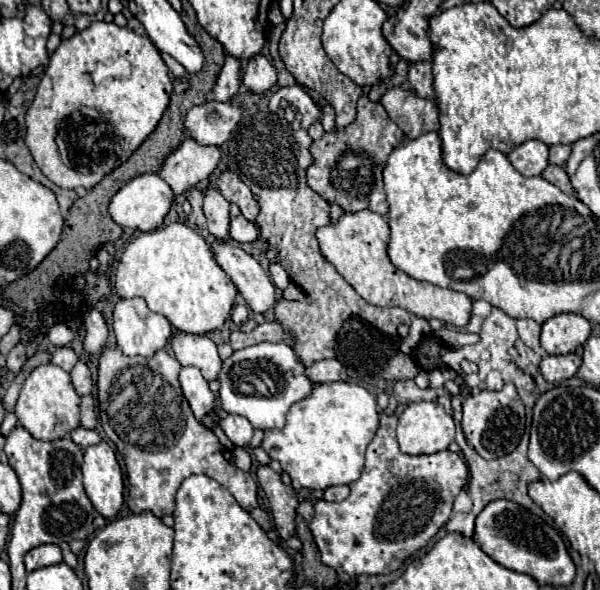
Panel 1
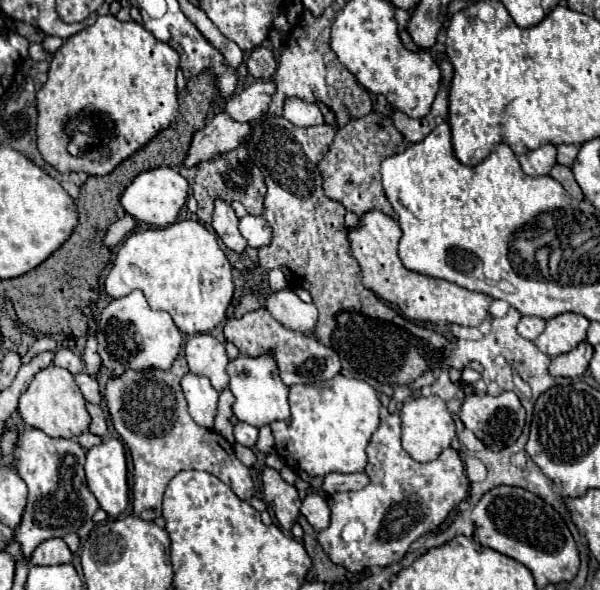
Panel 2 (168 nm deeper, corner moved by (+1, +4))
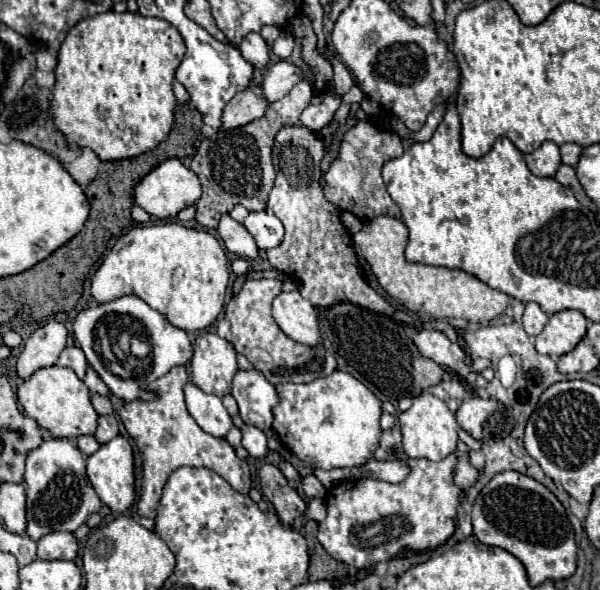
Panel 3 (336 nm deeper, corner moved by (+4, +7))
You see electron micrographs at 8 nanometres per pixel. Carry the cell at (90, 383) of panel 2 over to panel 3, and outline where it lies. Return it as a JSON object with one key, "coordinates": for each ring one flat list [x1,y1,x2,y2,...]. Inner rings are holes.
{"coordinates":[[91,393,91,403,93,403,93,409,95,409,99,415,111,415,111,413,113,413,111,401,109,401,105,395]]}

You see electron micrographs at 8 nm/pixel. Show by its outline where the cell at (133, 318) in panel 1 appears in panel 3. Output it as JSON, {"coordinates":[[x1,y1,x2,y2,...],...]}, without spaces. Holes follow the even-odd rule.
{"coordinates":[[123,295,115,301,109,301,109,303,103,303,103,305,97,305,97,307,91,307,91,309,85,309,81,311,75,321,73,321,73,333,75,333,75,339,79,341,89,365,97,371,97,375,105,381,105,385,123,401,133,401,137,397,141,399,153,399,153,393,147,393,143,387,151,381,155,381,157,377,165,375,171,367,175,365,185,365,191,361,193,357,193,347,191,347,191,341,187,337,187,333,183,329,177,329,173,327,165,315,161,315,159,311,151,309,143,299,139,299,137,295],[101,323,107,327,107,333,109,329,117,331,119,327,123,331,127,331,131,337,137,337,139,341,147,343,151,347,151,353,145,357,145,359,139,359,139,357,129,357,125,361,125,367,129,367,129,373,127,377,119,377,111,371,111,367,103,361,99,349,97,349,97,329,101,327]]}

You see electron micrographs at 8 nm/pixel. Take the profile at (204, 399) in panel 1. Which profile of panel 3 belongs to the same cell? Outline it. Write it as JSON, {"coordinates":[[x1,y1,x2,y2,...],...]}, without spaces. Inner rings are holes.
{"coordinates":[[191,381,185,385,185,403,195,423,209,435,225,437,231,429,231,417,217,395,203,393]]}

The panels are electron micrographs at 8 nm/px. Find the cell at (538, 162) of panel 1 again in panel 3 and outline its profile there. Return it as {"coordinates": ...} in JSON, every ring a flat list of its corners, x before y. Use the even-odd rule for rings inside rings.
{"coordinates":[[545,141,537,151,525,155,525,163,529,171,537,177,553,177,557,167,561,165,559,147,551,141]]}

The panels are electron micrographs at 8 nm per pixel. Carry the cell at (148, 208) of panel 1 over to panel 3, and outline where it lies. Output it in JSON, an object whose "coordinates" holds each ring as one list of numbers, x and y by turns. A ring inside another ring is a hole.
{"coordinates":[[167,159,161,165,157,165,153,171,149,171,133,189,133,201,135,205,143,207,149,215,159,219,175,217,181,209,187,205,195,205,195,201,201,197,201,185,193,171,189,171,179,159]]}

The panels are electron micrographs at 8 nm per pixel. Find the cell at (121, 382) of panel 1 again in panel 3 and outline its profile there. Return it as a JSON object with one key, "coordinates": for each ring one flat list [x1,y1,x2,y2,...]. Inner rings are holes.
{"coordinates":[[173,367,167,375,155,379,145,389,155,393,157,397,151,401,129,401,119,411,119,417,129,433,129,437,135,441,139,455,143,457,143,471,141,471,141,497,137,501,137,513,141,517,155,517,157,505,161,499,163,485,167,477,179,469,179,467,207,467,221,475,235,491,247,495,251,489,251,473,247,461,241,461,235,455,235,449,219,437,213,437,205,433,195,419,189,415,183,399,183,385,189,381,185,367]]}

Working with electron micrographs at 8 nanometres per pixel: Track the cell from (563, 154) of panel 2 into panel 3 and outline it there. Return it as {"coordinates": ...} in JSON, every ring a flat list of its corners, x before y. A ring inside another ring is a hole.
{"coordinates":[[563,143,561,147,561,161,565,163,565,165,571,165,571,167,575,167,577,165,577,161,579,161,579,155,581,155,581,145,577,145,577,143]]}

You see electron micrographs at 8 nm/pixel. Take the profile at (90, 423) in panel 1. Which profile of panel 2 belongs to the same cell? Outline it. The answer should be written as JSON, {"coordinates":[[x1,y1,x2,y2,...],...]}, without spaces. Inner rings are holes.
{"coordinates":[[86,404,90,416,92,416,92,424,90,424,90,432,104,438,108,434,108,422,106,422,106,412,102,406,98,404]]}

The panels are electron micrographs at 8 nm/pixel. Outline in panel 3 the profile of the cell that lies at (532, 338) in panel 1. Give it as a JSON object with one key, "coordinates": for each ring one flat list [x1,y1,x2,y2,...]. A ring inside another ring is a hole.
{"coordinates":[[527,303,527,305,525,305,523,329,525,329,525,333,527,333,529,337,539,335,547,321,549,321,549,315,545,315,537,303]]}

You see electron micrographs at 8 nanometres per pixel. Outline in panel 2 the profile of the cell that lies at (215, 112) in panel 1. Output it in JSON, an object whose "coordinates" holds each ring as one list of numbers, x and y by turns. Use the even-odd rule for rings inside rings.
{"coordinates":[[258,80,240,94,234,94,226,100,226,112,238,122,250,122,258,116,264,116,272,96,276,92,274,80]]}

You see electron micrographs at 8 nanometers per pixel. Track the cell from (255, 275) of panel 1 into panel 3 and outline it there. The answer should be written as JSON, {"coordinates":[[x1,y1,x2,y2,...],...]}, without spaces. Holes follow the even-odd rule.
{"coordinates":[[299,291,283,293,283,299,273,301,273,319,281,331,297,343,317,345,319,343,319,321,317,309,299,295]]}

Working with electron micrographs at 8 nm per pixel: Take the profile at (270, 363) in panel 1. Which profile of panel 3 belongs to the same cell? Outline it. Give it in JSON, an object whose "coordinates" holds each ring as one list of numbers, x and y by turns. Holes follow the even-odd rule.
{"coordinates":[[239,369,233,377,231,395,235,397,239,415,245,423,259,427,261,431,271,429,273,407,277,405,279,397,275,387,265,379,261,371]]}

